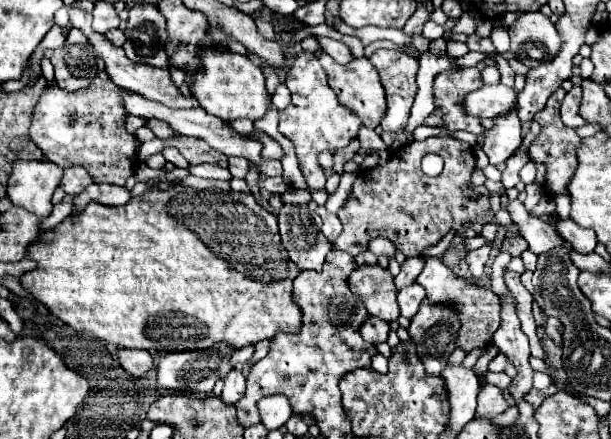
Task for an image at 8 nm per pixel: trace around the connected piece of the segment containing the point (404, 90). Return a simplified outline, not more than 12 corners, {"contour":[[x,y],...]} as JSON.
{"contour":[[377,49],[369,61],[381,77],[387,111],[381,129],[405,129],[417,95],[419,61]]}

